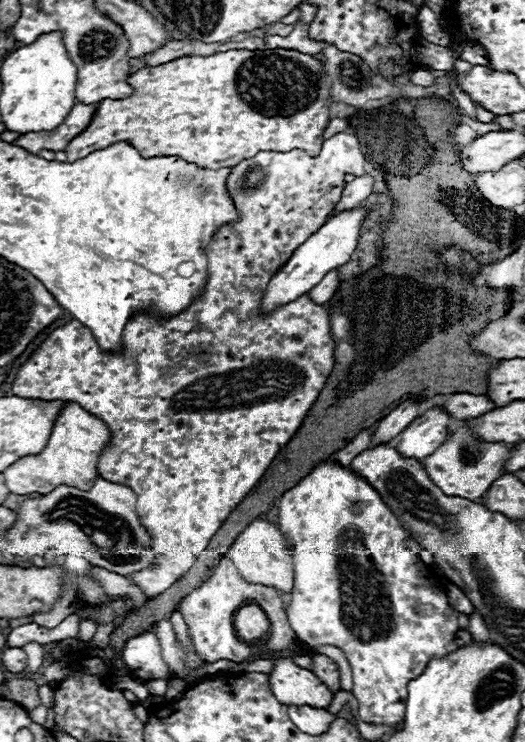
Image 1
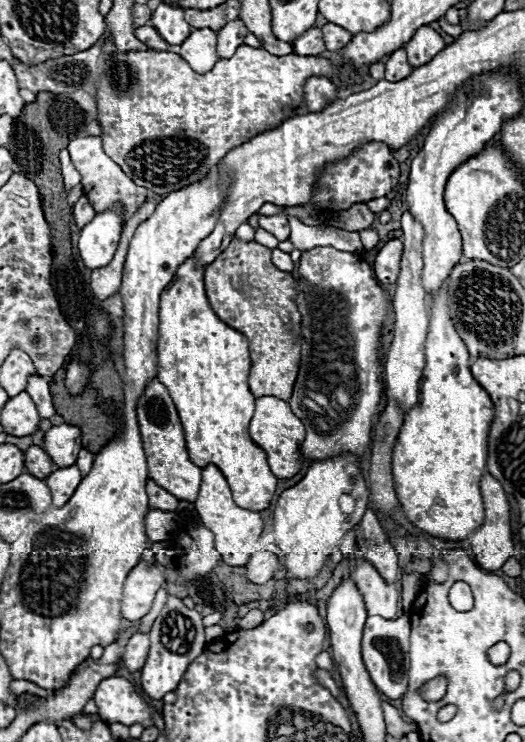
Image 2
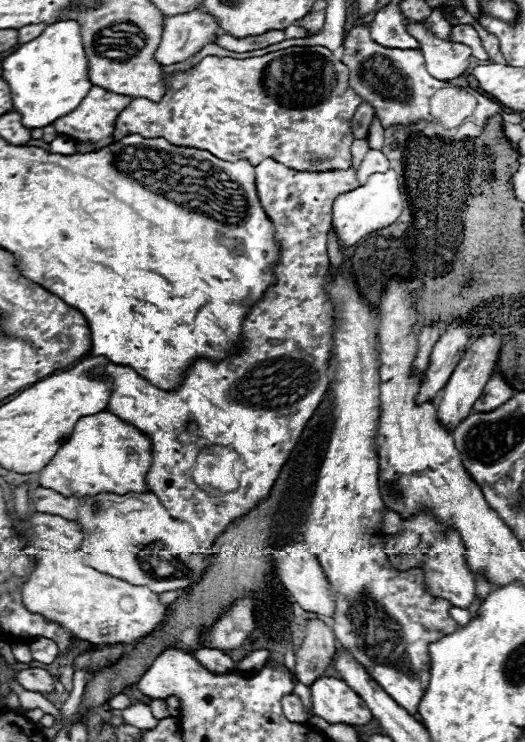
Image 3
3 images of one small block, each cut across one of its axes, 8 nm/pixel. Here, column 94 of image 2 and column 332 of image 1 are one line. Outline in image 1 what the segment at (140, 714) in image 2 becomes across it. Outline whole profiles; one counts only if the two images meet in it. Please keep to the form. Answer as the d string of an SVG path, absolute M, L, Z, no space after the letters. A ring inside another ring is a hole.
M290 656L272 662L276 664L276 670L270 674L270 684L280 704L308 704L312 708L328 710L334 692L314 672L296 666Z

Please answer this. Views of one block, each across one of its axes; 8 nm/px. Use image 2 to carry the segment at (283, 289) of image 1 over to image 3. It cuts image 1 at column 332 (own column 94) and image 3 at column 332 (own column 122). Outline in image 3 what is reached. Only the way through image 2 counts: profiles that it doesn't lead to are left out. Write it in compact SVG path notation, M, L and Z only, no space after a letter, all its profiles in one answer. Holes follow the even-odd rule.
M390 168L388 172L372 174L364 186L358 186L350 192L340 194L332 206L332 226L338 232L340 244L344 248L348 248L348 246L356 244L358 240L362 240L364 236L368 236L370 232L386 228L392 222L396 222L400 212L402 212L400 180L398 180L396 170Z

